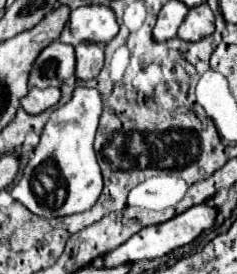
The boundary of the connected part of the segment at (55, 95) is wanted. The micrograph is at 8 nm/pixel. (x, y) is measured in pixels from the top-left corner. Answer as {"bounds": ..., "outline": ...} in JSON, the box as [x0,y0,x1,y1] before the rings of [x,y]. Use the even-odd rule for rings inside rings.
{"bounds":[21,88,61,114],"outline":[[[29,88],[27,96],[21,98],[21,106],[29,114],[41,114],[43,110],[55,106],[59,102],[59,98],[61,98],[61,94],[57,88],[45,88],[45,90]]]}

